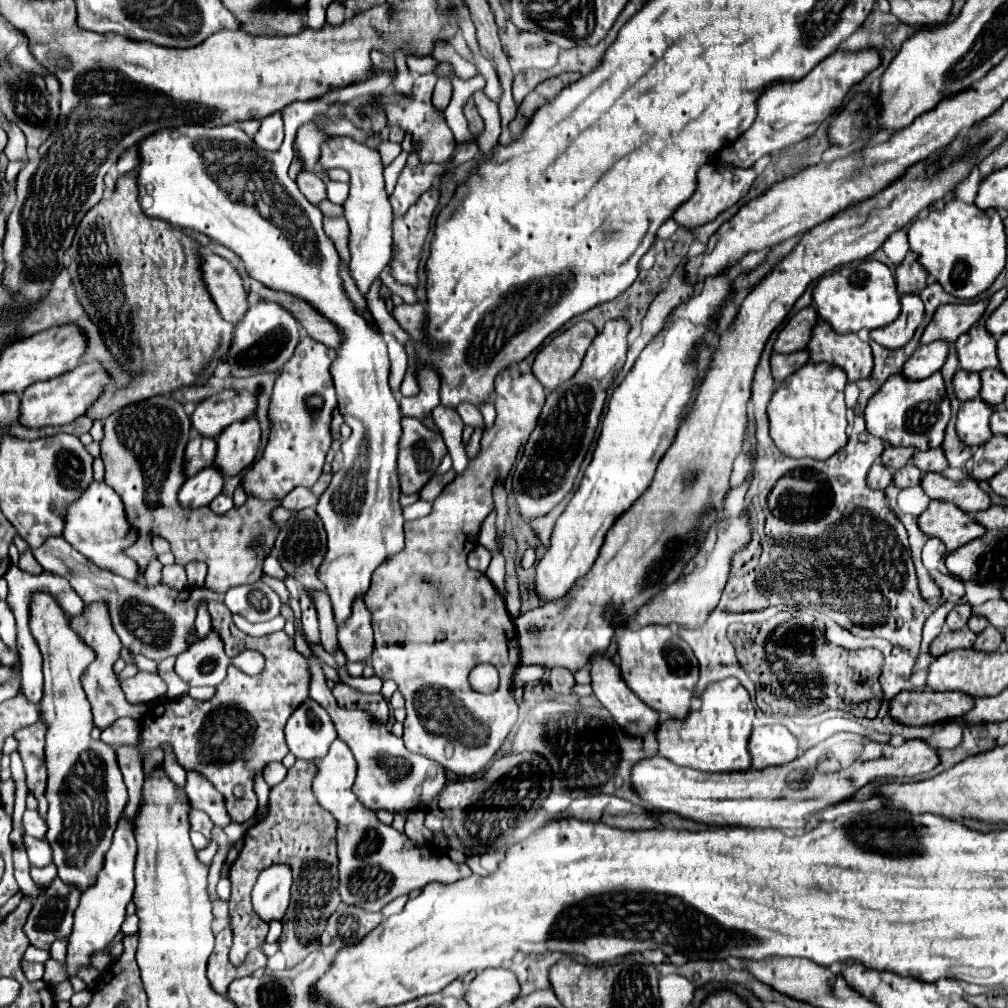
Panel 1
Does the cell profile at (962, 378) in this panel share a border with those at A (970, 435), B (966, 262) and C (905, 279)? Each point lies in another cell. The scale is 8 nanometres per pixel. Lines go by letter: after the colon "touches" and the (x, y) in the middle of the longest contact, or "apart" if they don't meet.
A: touches (970, 399)
B: apart
C: apart

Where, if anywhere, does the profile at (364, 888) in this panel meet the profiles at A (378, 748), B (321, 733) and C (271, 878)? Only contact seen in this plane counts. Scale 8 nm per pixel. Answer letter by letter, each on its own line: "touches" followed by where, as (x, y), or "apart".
A: touches (356, 774)
B: touches (327, 751)
C: apart

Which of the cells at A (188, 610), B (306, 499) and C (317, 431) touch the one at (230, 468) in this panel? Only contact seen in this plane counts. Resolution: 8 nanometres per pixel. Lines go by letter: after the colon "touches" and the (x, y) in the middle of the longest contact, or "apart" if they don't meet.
A: apart
B: apart
C: touches (250, 466)

